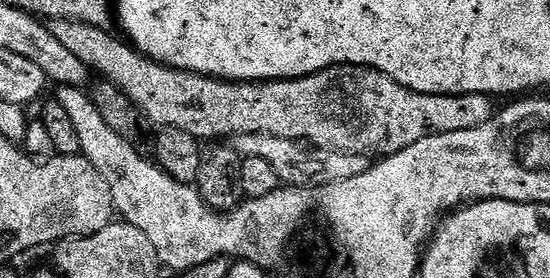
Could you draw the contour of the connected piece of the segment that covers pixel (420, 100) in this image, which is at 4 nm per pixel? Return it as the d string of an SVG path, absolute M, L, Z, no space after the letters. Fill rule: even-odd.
M54 20L50 27L54 38L58 38L58 42L74 54L74 58L82 58L88 69L100 75L97 77L118 86L118 90L130 98L145 121L154 122L160 128L186 130L186 134L195 136L201 142L224 142L242 134L270 134L274 138L307 142L313 148L383 158L393 156L398 150L406 150L406 146L414 146L414 142L422 142L422 138L427 136L454 134L454 130L474 130L474 126L482 126L482 122L492 119L494 115L493 101L482 94L418 94L364 64L339 64L318 74L293 80L215 80L213 76L167 68L157 60L143 56L119 35L110 36L109 31L83 24L80 20Z

